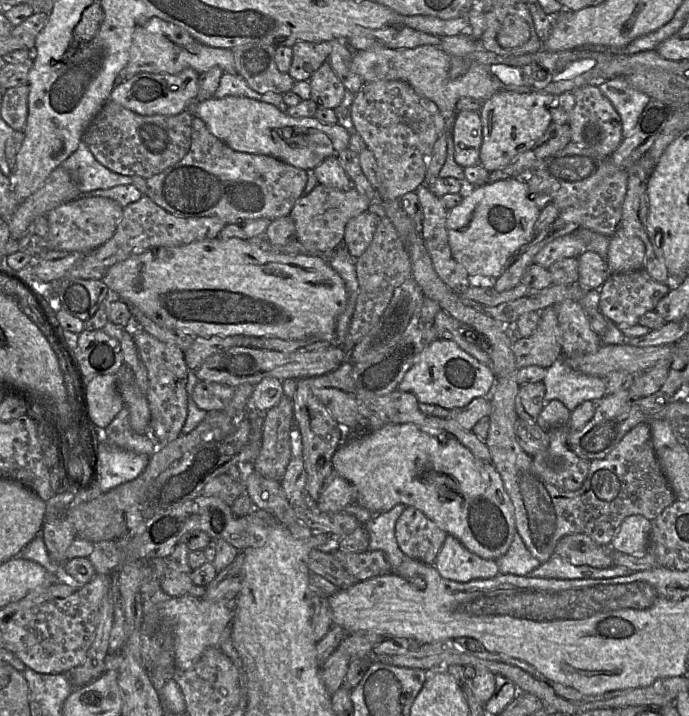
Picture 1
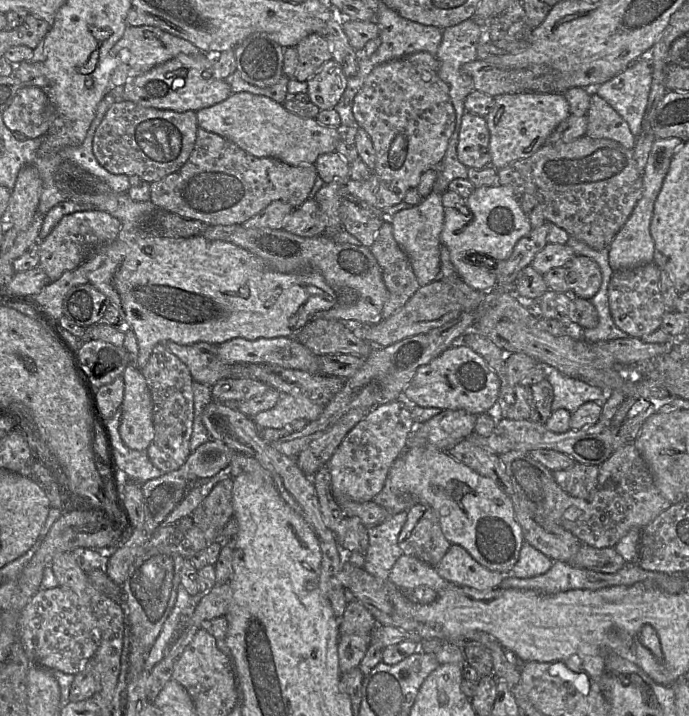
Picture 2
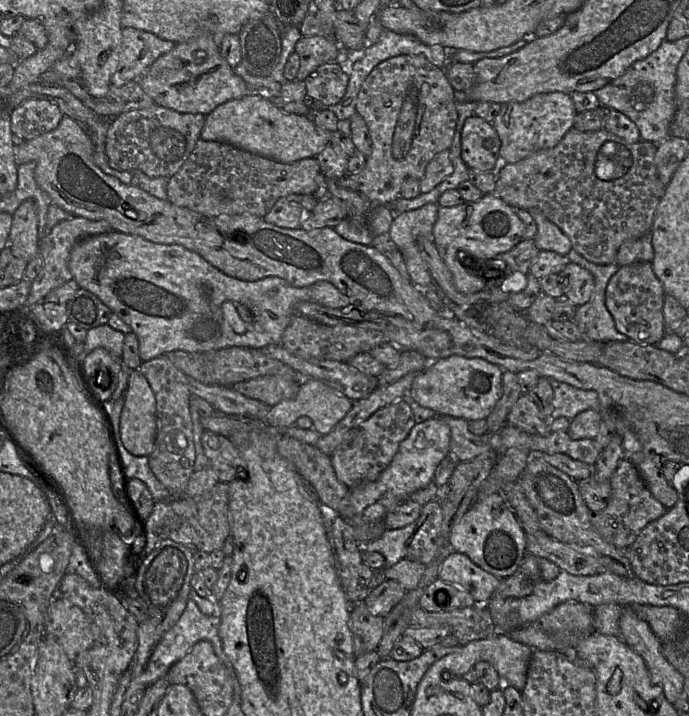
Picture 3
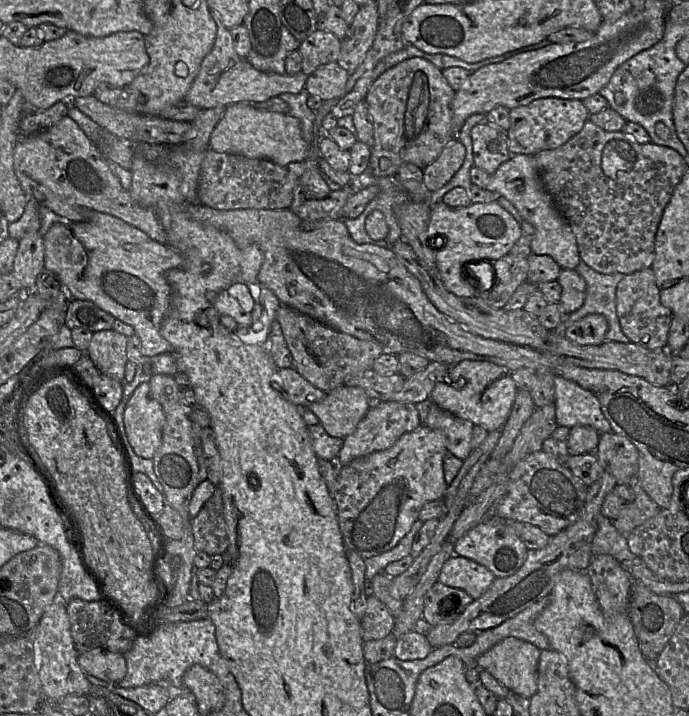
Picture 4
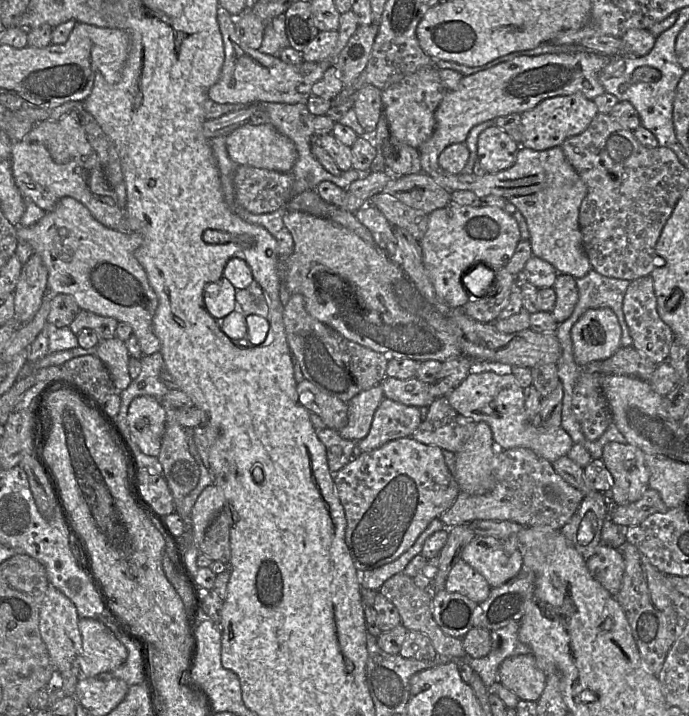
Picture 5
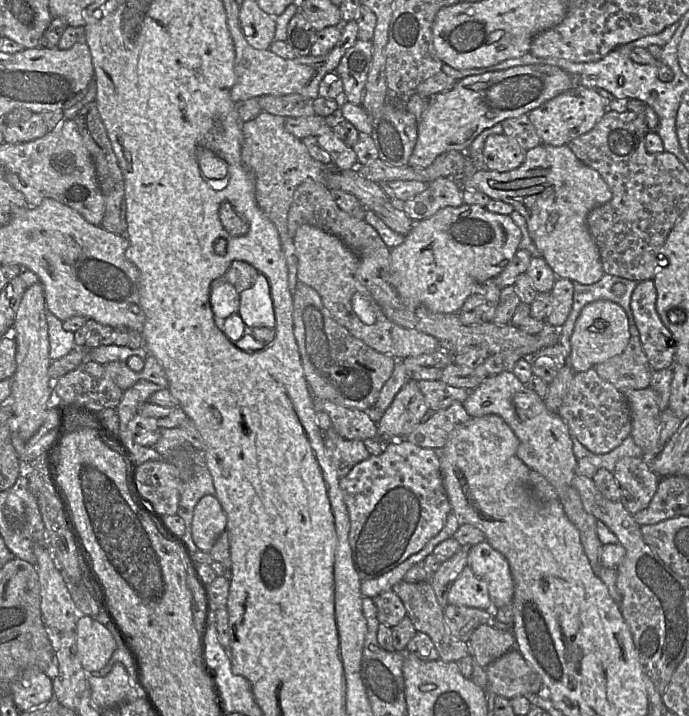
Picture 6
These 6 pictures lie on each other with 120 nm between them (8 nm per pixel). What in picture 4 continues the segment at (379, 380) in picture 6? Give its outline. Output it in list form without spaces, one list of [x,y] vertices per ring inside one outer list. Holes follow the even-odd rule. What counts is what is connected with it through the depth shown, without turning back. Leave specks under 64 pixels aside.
[[[285,304],[278,309],[276,319],[292,354],[293,367],[303,378],[325,393],[345,385],[348,379],[371,370],[375,359],[384,353],[380,344],[340,332]]]

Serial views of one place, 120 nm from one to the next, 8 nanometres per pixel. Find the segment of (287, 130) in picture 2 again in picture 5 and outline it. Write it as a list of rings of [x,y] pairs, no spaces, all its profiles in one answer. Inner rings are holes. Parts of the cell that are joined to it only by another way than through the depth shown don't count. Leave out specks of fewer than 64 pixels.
[[[245,123],[227,136],[226,148],[230,159],[236,165],[247,165],[277,172],[290,172],[298,158],[295,144],[270,124]]]

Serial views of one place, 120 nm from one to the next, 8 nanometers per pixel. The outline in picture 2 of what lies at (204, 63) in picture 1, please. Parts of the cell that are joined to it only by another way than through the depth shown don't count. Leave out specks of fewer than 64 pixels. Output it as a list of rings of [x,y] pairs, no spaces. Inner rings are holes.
[[[127,26],[124,34],[124,58],[111,75],[114,88],[122,88],[131,79],[140,76],[179,54],[194,55],[202,51],[189,41],[155,26]]]

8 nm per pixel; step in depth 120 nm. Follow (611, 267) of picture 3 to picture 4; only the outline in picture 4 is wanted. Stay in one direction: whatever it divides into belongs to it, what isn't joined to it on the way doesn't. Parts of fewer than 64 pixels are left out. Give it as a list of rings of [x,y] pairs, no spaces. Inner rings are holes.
[[[582,260],[575,270],[586,282],[585,300],[579,309],[564,315],[558,326],[558,331],[563,333],[575,321],[588,314],[599,313],[605,316],[608,322],[606,340],[622,343],[630,342],[621,330],[616,313],[616,287],[625,274],[618,272],[612,274],[599,273]]]

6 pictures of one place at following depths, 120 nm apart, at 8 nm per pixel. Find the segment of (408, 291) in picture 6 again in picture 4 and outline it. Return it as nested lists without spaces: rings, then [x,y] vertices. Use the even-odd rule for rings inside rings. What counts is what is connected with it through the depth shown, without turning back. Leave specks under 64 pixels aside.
[[[439,201],[432,205],[428,235],[436,250],[436,269],[444,287],[459,297],[474,297],[478,289],[469,281],[465,269],[476,261],[493,263],[509,253],[521,236],[521,225],[497,201],[472,203],[467,207],[452,208]]]

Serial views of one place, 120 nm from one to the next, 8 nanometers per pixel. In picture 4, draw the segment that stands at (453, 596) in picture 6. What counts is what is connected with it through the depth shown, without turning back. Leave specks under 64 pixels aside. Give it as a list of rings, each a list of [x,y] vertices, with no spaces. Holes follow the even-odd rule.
[[[453,554],[443,565],[442,584],[464,590],[473,600],[480,598],[494,582],[495,576],[474,560]]]

